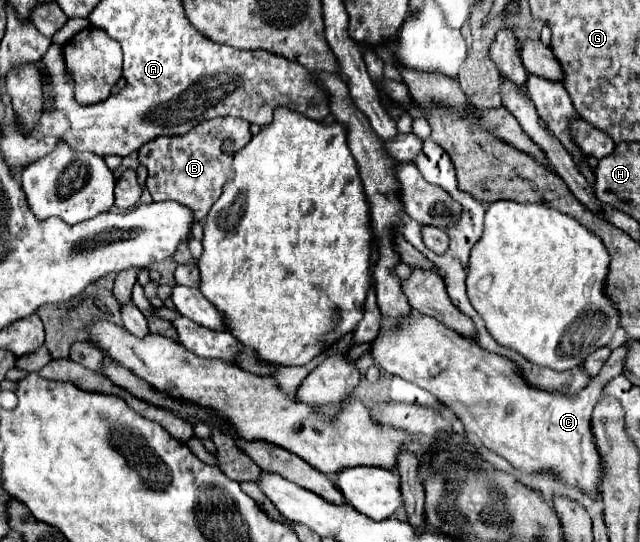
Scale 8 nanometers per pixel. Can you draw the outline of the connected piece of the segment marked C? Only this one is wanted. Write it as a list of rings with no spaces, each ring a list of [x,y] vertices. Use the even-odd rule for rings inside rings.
[[[405,316],[399,322],[385,326],[381,324],[377,338],[371,342],[369,354],[375,364],[393,376],[401,376],[423,390],[431,392],[443,406],[453,410],[453,414],[461,420],[467,434],[477,436],[485,448],[497,452],[507,458],[515,468],[523,472],[539,472],[553,470],[563,482],[581,486],[585,492],[595,494],[601,484],[601,460],[591,434],[591,412],[593,400],[589,386],[581,390],[577,396],[567,398],[543,390],[535,390],[527,386],[527,382],[515,372],[515,364],[499,354],[491,354],[475,344],[473,338],[461,336],[455,330],[443,326],[439,320],[431,316]]]

